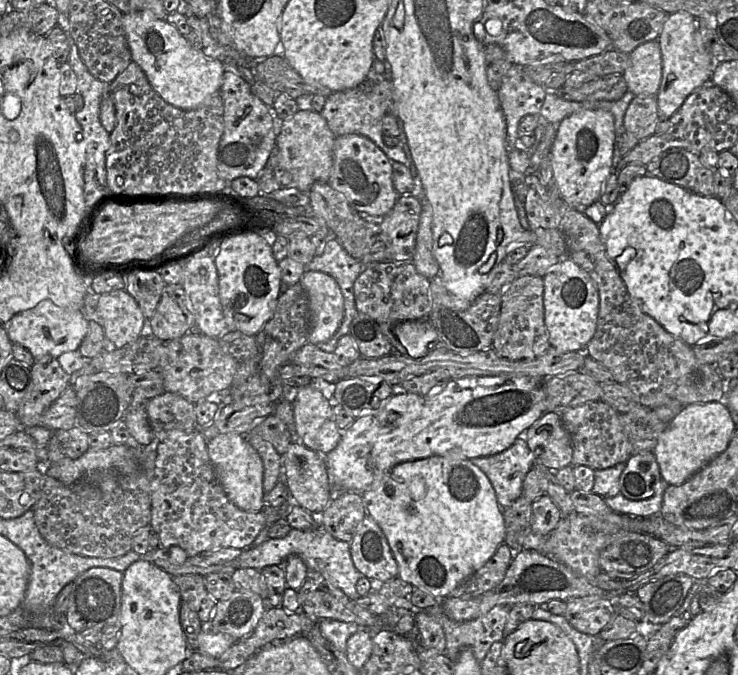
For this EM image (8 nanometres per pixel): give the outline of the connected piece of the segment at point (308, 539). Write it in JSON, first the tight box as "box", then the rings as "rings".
{"box":[224,499,362,600],"rings":[[[291,499],[282,503],[279,507],[273,507],[264,503],[264,513],[266,515],[266,527],[263,528],[252,544],[242,550],[241,554],[231,560],[224,562],[235,568],[255,568],[261,570],[266,566],[282,565],[290,555],[299,556],[307,568],[318,571],[332,585],[341,589],[351,600],[360,597],[356,591],[356,583],[362,574],[356,569],[350,554],[349,543],[334,538],[322,526],[312,530],[299,530],[292,528],[288,535],[283,538],[269,538],[267,527],[275,521],[286,518],[291,507]]]}

